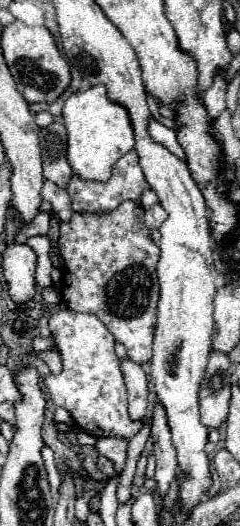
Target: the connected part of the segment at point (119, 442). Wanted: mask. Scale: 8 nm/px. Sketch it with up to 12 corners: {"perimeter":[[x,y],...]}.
{"perimeter":[[99,438],[99,454],[113,462],[115,474],[123,472],[127,438]]}

